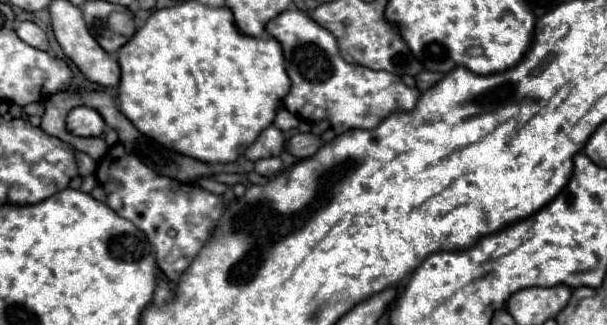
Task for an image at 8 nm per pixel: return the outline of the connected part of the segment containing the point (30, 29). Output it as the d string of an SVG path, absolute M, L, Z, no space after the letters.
M20 21L18 25L16 25L16 33L18 33L18 37L24 41L24 43L28 43L28 45L32 45L32 47L36 47L36 49L48 49L48 39L46 39L46 33L36 25L36 23L32 23L32 21Z

